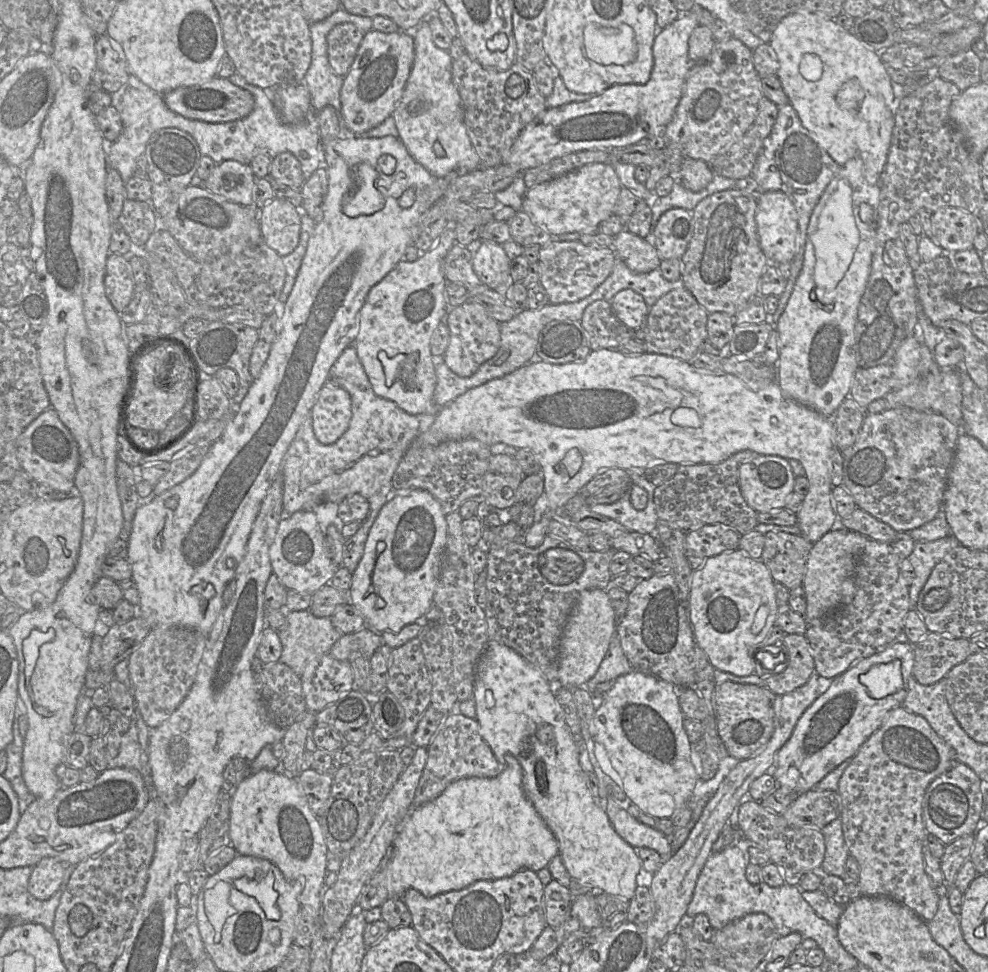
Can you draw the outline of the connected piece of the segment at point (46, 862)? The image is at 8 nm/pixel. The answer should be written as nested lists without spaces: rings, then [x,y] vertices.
[[[54,857],[40,860],[32,869],[28,891],[37,900],[48,900],[59,889],[66,864]]]

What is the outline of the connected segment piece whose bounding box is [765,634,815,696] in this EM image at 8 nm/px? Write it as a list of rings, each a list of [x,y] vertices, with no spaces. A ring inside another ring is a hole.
[[[786,634],[781,649],[786,656],[786,668],[765,678],[765,687],[777,696],[803,686],[815,673],[814,659],[804,634]]]

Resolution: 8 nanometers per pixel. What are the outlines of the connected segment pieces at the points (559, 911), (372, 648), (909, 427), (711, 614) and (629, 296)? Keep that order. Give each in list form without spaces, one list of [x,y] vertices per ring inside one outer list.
[[[552,879],[544,887],[546,923],[551,927],[561,926],[570,916],[574,899],[568,887]]]
[[[364,626],[356,632],[342,634],[328,653],[338,660],[351,662],[359,657],[370,658],[382,644],[381,633]]]
[[[898,407],[880,413],[866,414],[853,445],[841,451],[843,456],[842,485],[853,496],[858,508],[891,526],[896,532],[909,532],[933,520],[944,504],[944,492],[952,465],[956,444],[962,429],[937,412],[918,411],[910,407]]]
[[[740,549],[709,557],[700,568],[692,572],[687,600],[688,618],[697,645],[717,670],[737,676],[754,674],[757,663],[754,653],[761,648],[761,643],[775,625],[778,606],[774,580],[767,566],[761,560],[750,558]]]
[[[632,289],[619,291],[610,303],[617,318],[631,329],[646,321],[650,309],[642,295]]]

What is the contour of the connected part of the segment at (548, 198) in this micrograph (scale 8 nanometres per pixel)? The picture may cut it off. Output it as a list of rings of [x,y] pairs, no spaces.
[[[610,163],[586,164],[567,174],[527,189],[522,211],[531,221],[550,233],[588,232],[614,213],[622,185]]]

